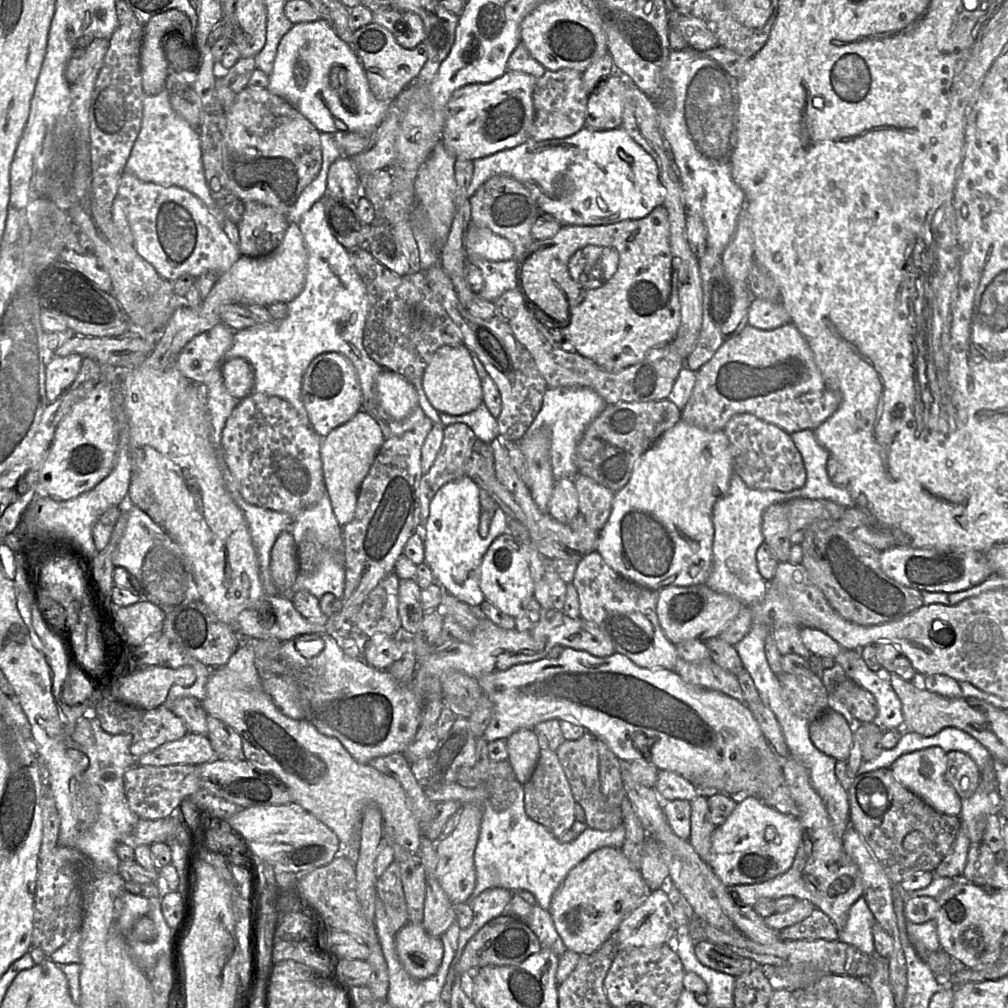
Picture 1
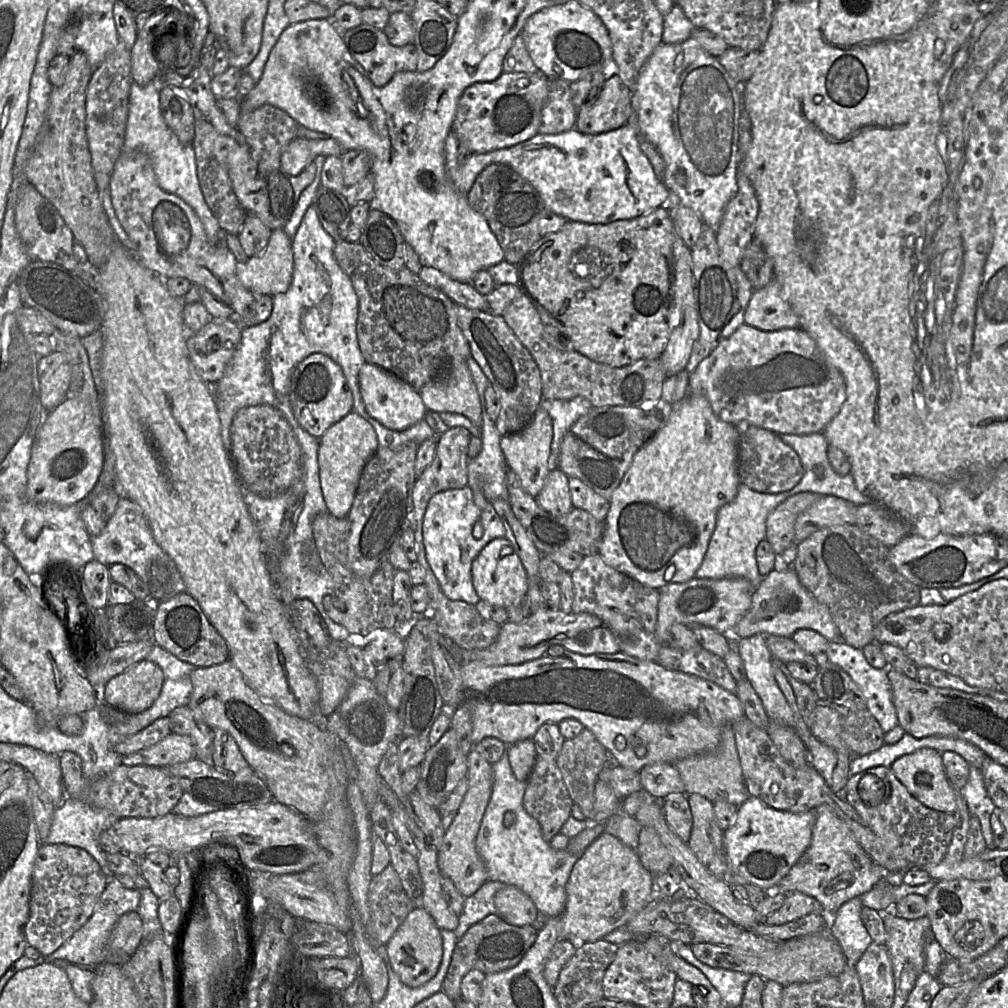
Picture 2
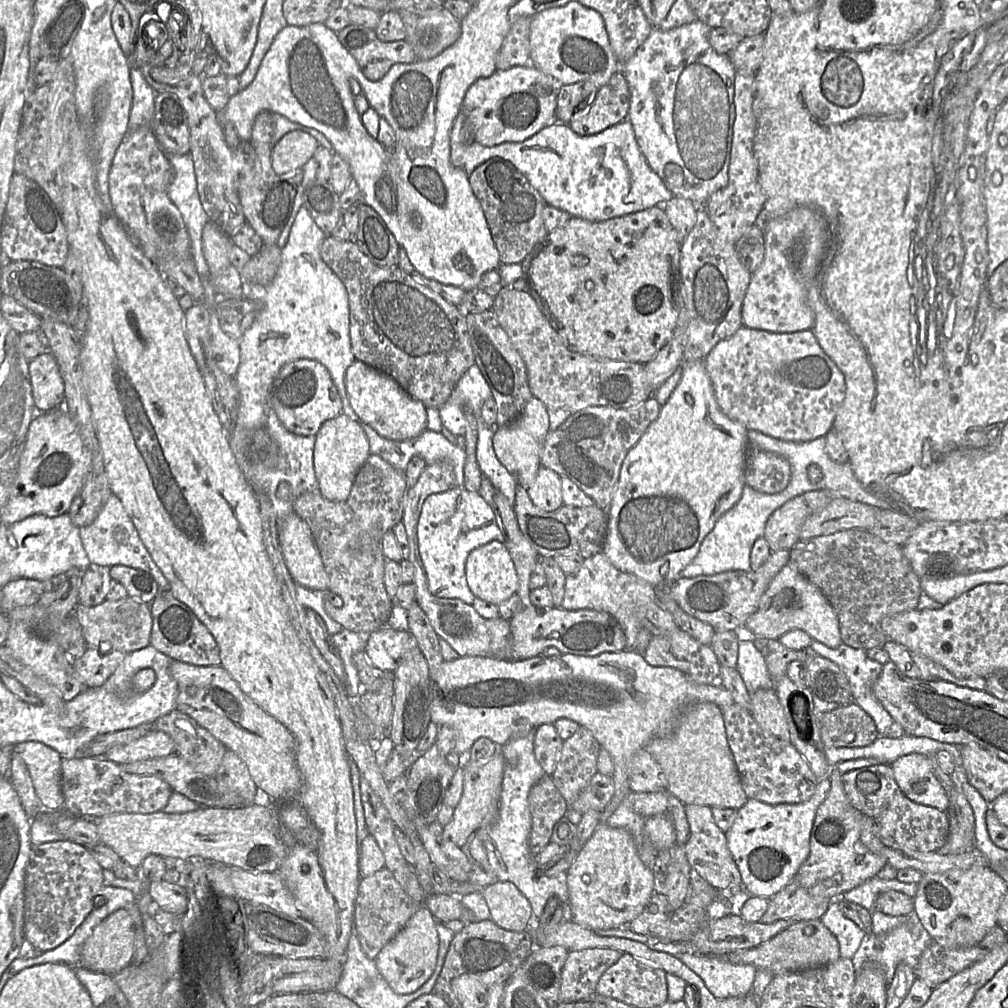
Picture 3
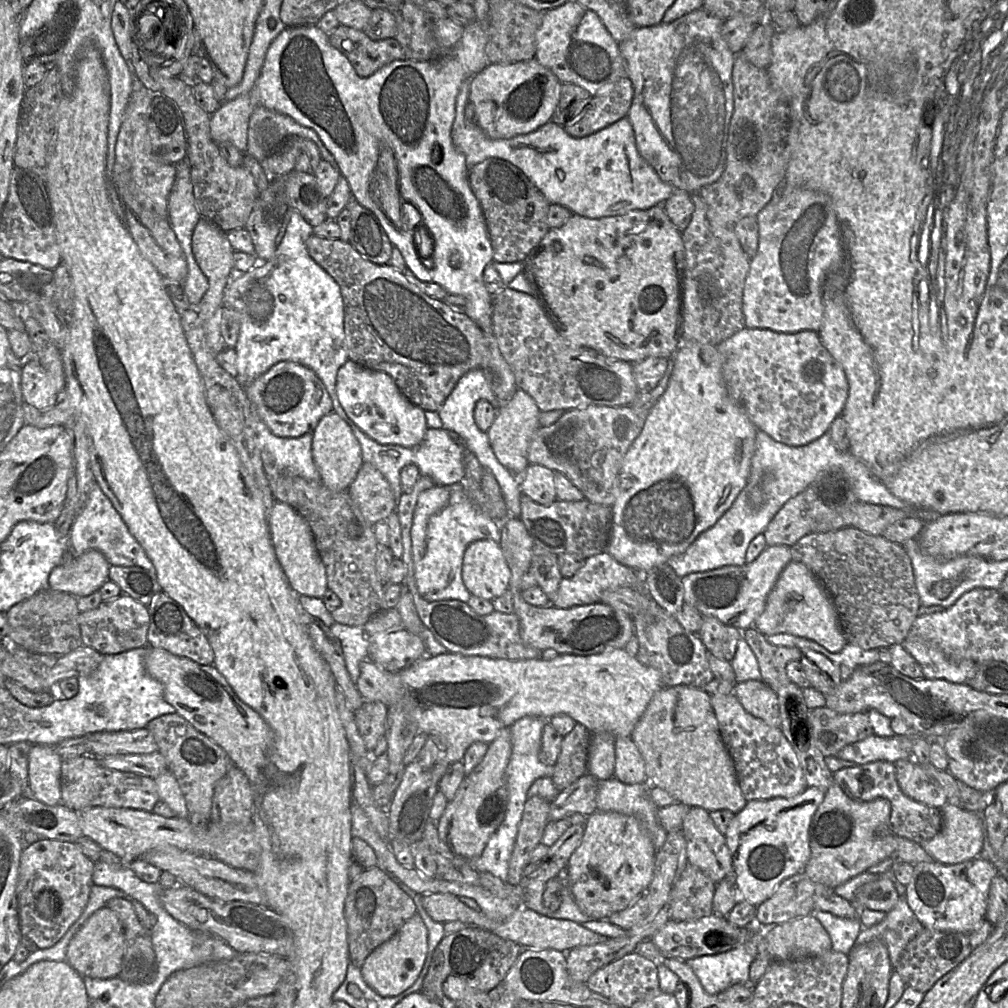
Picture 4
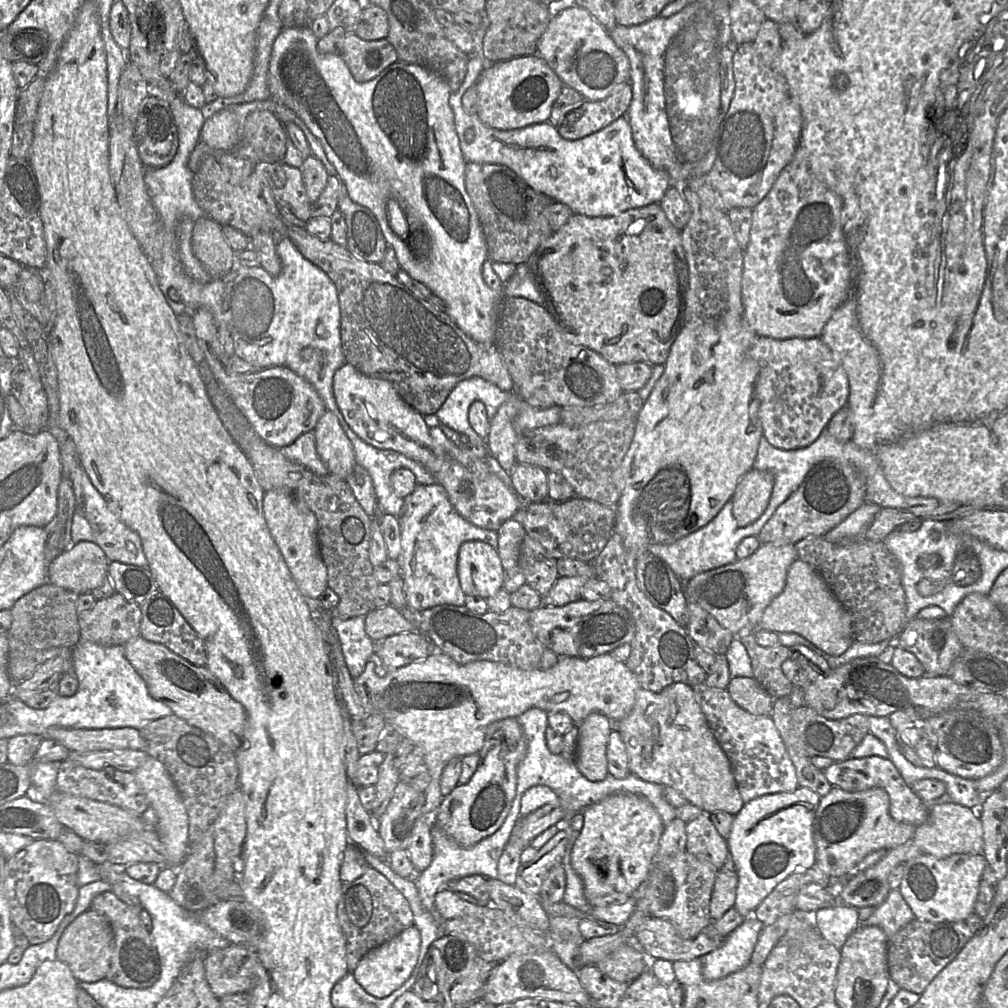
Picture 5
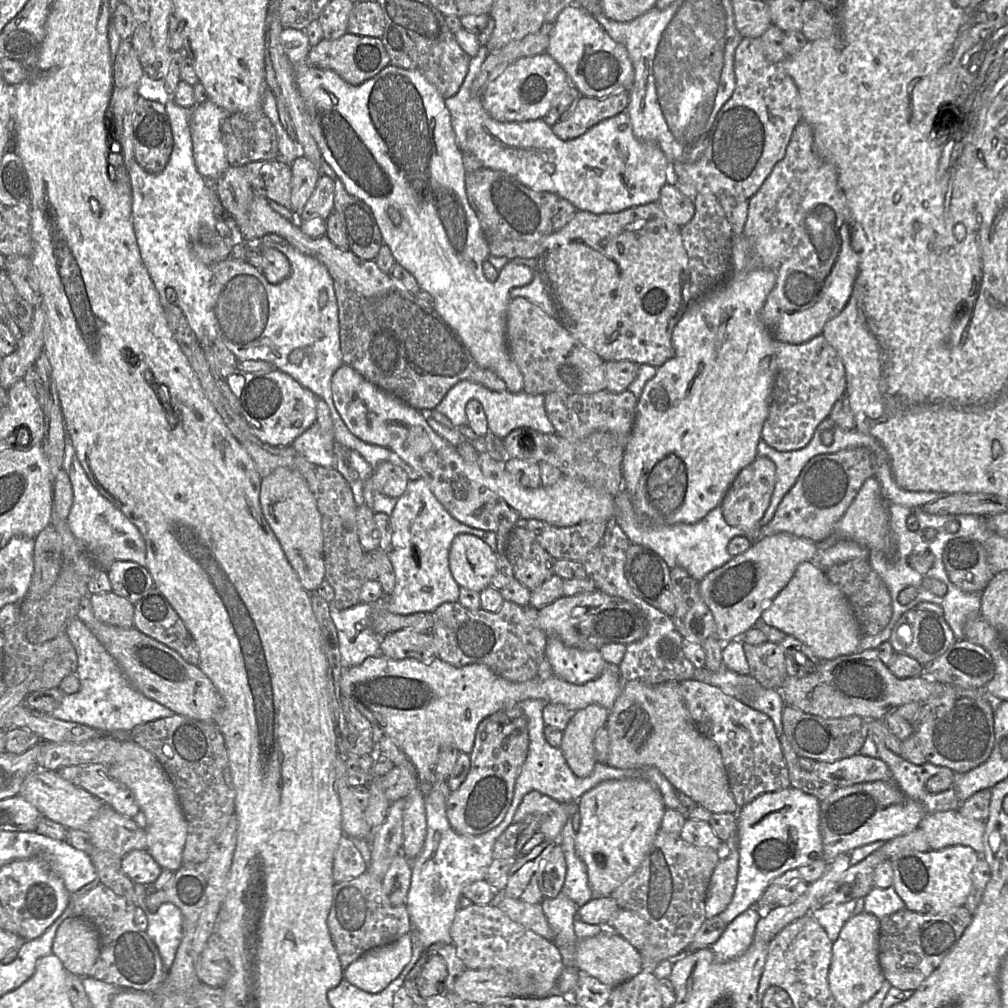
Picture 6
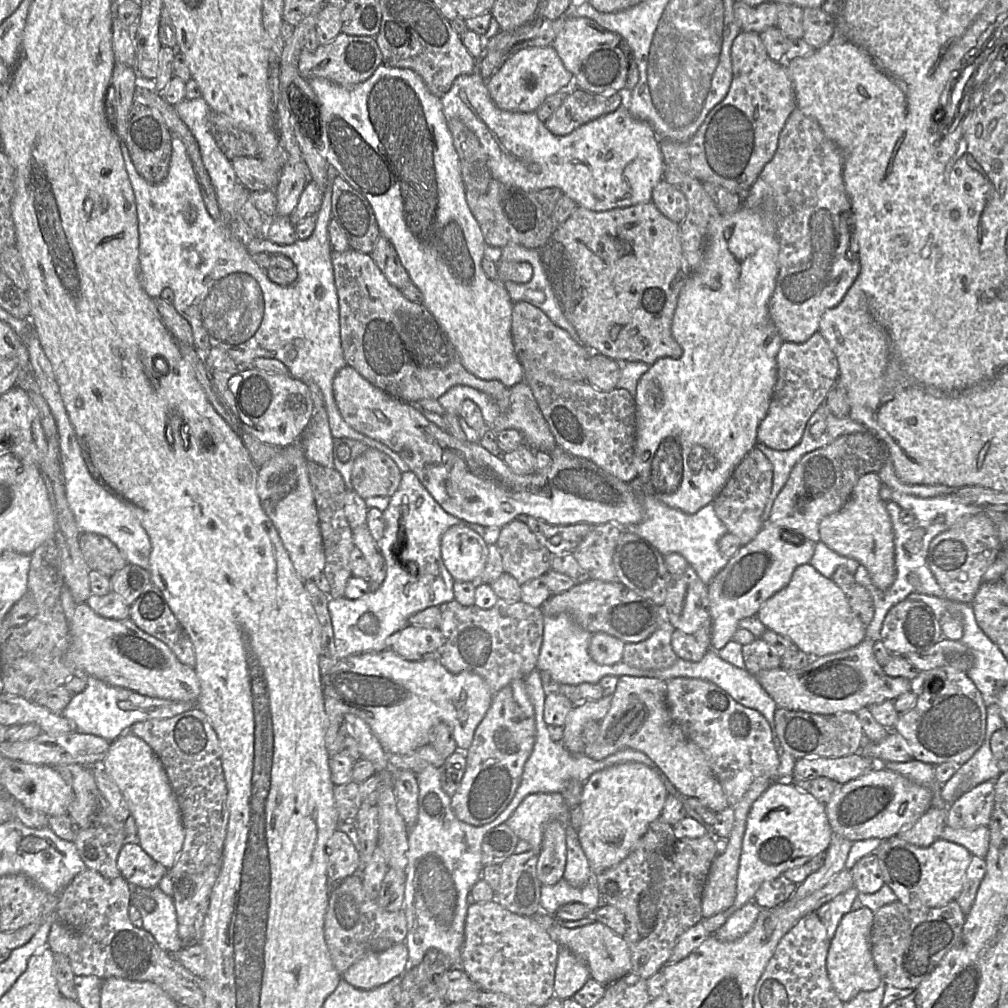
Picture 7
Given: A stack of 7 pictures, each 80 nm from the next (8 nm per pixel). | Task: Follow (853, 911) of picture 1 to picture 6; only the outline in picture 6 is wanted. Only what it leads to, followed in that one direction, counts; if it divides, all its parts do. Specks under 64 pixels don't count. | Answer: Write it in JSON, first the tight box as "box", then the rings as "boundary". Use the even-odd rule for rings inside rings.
{"box":[810,900,857,942],"boundary":[[[857,900],[845,903],[828,903],[823,907],[816,907],[810,915],[823,927],[829,939],[834,942],[844,926],[853,916]]]}

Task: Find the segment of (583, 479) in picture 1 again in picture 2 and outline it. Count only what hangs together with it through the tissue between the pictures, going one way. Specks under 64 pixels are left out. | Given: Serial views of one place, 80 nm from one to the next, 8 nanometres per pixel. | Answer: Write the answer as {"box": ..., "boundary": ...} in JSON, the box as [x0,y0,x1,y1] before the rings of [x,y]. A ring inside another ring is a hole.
{"box":[569,477,610,521],"boundary":[[[569,477],[569,489],[574,508],[583,509],[600,521],[605,521],[610,501],[577,478]]]}

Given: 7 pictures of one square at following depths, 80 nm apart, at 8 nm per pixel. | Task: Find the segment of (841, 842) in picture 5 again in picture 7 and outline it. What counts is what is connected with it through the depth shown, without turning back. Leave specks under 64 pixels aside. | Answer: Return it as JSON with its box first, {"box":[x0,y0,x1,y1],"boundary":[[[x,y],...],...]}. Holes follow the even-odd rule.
{"box":[825,764,933,842],"boundary":[[[875,764],[873,770],[840,785],[825,807],[833,833],[852,842],[871,838],[886,840],[914,825],[932,806],[933,797],[928,787]]]}

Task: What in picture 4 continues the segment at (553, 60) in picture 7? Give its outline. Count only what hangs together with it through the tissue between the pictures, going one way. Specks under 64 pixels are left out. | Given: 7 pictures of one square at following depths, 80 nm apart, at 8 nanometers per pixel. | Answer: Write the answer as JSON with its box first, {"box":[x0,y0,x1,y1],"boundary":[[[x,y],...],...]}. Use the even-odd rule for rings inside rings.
{"box":[468,58,561,139],"boundary":[[[535,58],[510,64],[490,63],[471,79],[468,102],[473,104],[477,125],[491,139],[510,139],[528,134],[551,121],[559,102],[561,82]]]}

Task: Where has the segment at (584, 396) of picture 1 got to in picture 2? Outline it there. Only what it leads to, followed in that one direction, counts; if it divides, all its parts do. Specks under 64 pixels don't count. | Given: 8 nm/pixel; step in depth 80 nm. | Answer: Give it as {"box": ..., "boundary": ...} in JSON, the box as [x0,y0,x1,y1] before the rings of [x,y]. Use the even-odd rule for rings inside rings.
{"box":[541,396,593,467],"boundary":[[[581,396],[570,400],[543,399],[541,406],[548,412],[552,420],[553,438],[551,444],[550,464],[556,467],[563,438],[572,425],[593,407],[591,402]]]}

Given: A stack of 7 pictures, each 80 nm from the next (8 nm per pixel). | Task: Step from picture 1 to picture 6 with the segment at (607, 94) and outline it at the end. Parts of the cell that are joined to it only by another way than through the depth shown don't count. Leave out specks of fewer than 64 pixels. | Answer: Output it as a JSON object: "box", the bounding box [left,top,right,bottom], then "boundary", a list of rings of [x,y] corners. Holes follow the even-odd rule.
{"box":[551,90,629,140],"boundary":[[[621,90],[605,98],[580,95],[551,129],[562,140],[577,138],[602,120],[626,111],[628,102],[629,90]]]}

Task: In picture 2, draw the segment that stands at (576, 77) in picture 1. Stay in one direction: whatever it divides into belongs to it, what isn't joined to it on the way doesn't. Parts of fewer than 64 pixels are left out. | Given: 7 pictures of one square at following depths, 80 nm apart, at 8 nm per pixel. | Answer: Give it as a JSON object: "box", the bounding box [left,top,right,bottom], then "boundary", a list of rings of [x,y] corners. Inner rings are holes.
{"box":[538,79,577,135],"boundary":[[[549,79],[538,133],[556,135],[574,129],[577,111],[571,100],[570,83],[562,79]]]}

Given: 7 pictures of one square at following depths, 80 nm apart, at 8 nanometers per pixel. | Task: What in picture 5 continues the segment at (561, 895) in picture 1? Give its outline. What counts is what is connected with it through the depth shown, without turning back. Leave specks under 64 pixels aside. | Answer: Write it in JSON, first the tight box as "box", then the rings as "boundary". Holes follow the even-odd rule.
{"box":[571,793,664,907],"boundary":[[[631,793],[610,795],[586,807],[582,814],[584,824],[572,847],[571,865],[583,882],[588,905],[589,907],[604,907],[624,903],[633,896],[647,878],[664,830],[662,819],[647,799]]]}

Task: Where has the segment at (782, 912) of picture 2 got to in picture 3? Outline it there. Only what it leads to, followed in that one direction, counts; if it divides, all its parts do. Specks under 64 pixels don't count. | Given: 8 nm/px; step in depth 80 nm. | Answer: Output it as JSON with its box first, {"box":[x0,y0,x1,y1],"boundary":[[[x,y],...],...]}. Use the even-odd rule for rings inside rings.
{"box":[760,879,831,924],"boundary":[[[793,879],[769,899],[760,922],[771,924],[779,920],[821,919],[831,901],[830,898],[811,894]]]}

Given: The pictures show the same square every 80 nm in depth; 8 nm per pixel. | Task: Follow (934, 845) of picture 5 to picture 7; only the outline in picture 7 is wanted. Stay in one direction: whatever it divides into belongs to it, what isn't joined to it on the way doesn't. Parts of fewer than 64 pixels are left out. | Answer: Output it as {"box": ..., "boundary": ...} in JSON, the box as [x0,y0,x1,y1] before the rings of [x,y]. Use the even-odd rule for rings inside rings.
{"box":[939,825,990,859],"boundary":[[[945,825],[939,838],[962,845],[972,855],[985,859],[990,844],[990,831],[988,826],[979,826],[975,829],[954,829]]]}

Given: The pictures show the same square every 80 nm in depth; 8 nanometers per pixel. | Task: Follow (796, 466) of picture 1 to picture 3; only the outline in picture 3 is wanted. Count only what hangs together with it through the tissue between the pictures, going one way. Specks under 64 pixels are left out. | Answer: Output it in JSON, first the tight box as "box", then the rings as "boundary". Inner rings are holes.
{"box":[745,447,791,494],"boundary":[[[749,447],[745,485],[761,493],[775,494],[788,486],[790,478],[791,467],[787,459],[772,452]]]}

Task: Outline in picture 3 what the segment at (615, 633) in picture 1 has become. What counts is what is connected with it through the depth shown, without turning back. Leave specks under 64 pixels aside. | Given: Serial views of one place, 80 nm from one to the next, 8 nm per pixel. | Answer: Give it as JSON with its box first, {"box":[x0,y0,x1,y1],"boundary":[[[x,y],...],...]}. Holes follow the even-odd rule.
{"box":[561,552,660,650],"boundary":[[[600,552],[586,558],[574,573],[567,575],[565,582],[565,593],[561,608],[565,610],[594,609],[605,611],[614,617],[626,636],[626,649],[632,650],[642,626],[637,618],[637,610],[640,606],[657,601],[657,592],[660,588],[652,586],[645,580],[634,574],[617,569]]]}

